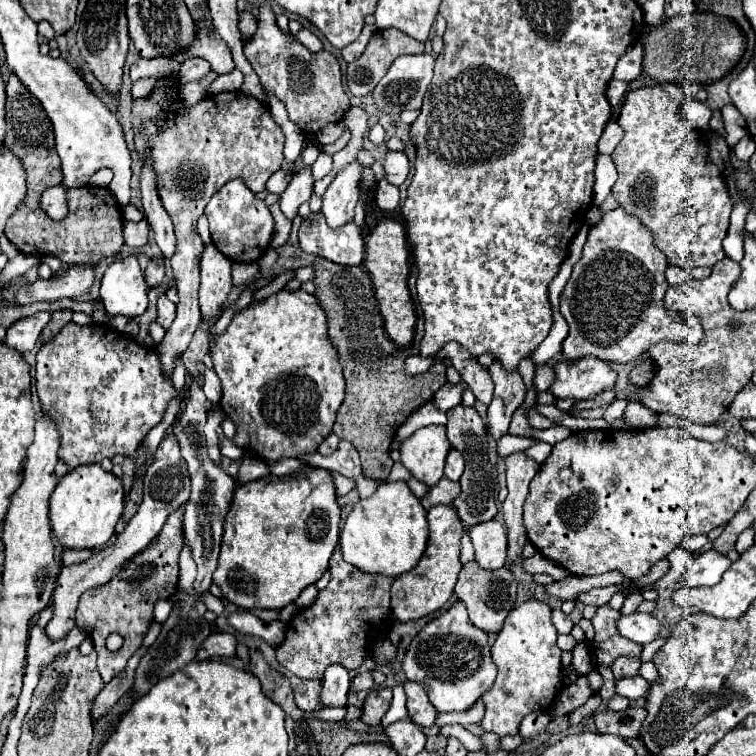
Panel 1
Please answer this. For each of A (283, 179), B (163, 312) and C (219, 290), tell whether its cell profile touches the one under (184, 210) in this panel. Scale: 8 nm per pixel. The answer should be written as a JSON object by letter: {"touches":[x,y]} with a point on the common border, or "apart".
{"A":{"touches":[270,176]},"B":{"touches":[174,317]},"C":{"touches":[199,283]}}

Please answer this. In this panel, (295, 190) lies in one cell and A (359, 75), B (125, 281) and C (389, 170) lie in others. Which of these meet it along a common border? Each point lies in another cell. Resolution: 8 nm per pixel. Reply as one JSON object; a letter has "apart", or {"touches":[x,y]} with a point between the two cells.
{"A":"apart","B":"apart","C":"apart"}

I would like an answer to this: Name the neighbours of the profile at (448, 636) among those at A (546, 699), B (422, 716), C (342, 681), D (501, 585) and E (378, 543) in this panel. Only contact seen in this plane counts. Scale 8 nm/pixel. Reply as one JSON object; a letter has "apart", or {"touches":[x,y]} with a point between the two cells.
{"A":{"touches":[495,676]},"B":{"touches":[426,694]},"C":"apart","D":{"touches":[470,619]},"E":"apart"}

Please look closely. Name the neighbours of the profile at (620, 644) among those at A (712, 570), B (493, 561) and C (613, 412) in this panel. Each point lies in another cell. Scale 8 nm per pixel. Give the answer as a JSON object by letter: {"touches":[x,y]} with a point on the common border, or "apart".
{"A":"apart","B":"apart","C":"apart"}

